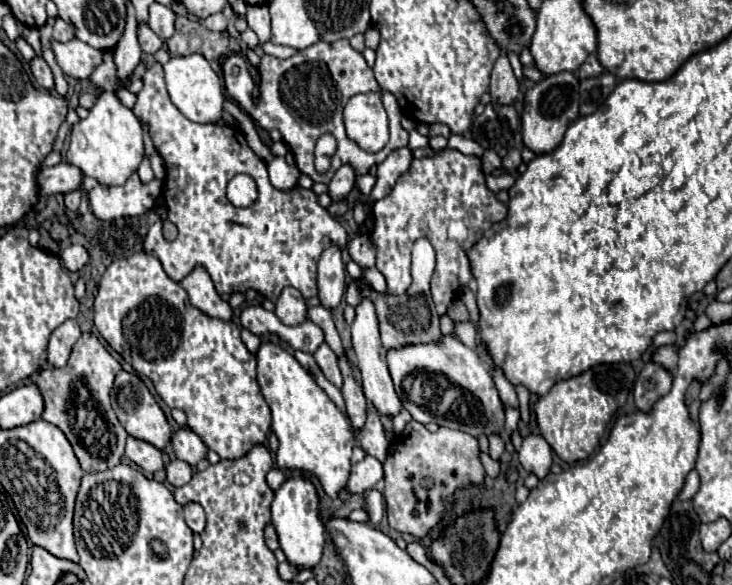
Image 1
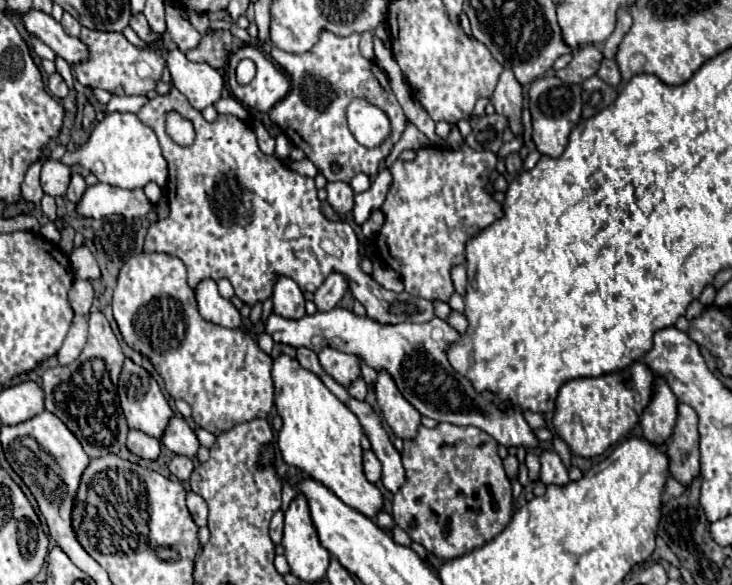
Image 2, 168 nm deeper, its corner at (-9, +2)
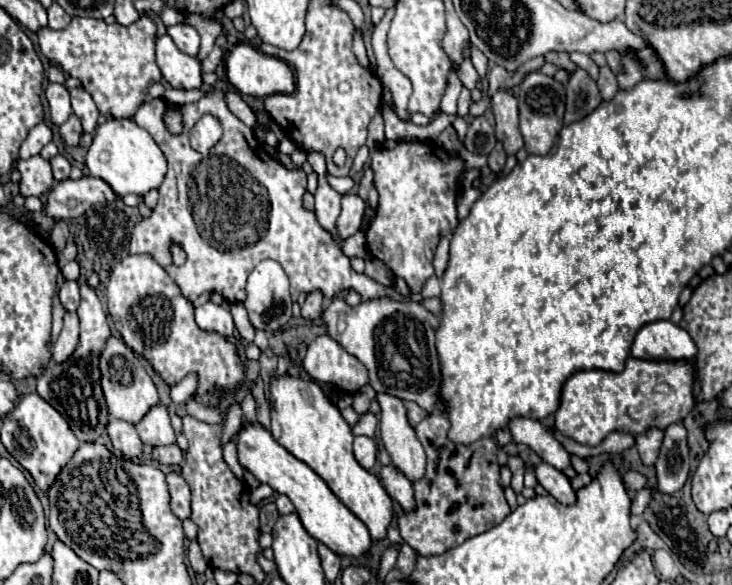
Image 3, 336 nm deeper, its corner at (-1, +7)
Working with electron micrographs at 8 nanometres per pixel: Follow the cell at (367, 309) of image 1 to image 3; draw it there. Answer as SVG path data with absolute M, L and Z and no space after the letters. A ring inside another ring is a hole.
M378 392L376 400L382 410L380 418L380 436L392 456L392 464L400 468L410 480L416 480L424 474L426 454L416 438L414 428L408 422L406 406L400 398L386 392Z

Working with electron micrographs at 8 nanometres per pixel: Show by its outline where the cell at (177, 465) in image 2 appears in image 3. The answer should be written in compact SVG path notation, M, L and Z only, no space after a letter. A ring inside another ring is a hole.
M172 444L172 446L158 446L158 448L154 448L152 456L154 456L156 462L166 464L166 466L174 466L174 464L182 462L182 450L176 444Z

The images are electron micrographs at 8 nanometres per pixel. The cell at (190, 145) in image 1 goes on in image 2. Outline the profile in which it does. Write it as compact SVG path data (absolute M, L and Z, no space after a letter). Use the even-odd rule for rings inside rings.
M172 87L168 95L158 95L150 103L146 103L136 115L144 125L148 125L156 133L164 159L168 161L168 169L170 169L170 177L168 177L170 213L166 219L160 219L154 225L150 225L146 241L144 241L144 253L160 251L160 253L180 257L184 265L188 267L188 285L192 289L196 289L196 285L202 279L212 279L212 281L228 279L238 299L242 299L246 305L252 307L254 303L264 303L272 295L272 285L274 285L276 275L288 275L300 285L302 291L314 293L326 281L326 277L334 271L334 273L344 275L344 279L348 281L354 293L354 299L358 299L366 307L368 317L380 323L386 323L386 325L404 323L404 321L424 323L434 317L432 301L408 295L404 291L402 293L388 291L360 269L360 243L352 227L344 221L328 221L320 213L320 201L316 197L314 179L298 175L274 155L264 155L258 147L256 133L252 131L248 123L240 121L234 115L218 115L214 123L208 123L200 115L200 111L196 111L176 87ZM166 111L178 111L180 115L184 115L186 119L194 123L196 139L190 147L180 147L168 137ZM290 225L296 225L300 229L300 235L296 239L284 239L284 231ZM324 239L334 241L334 245L342 251L342 255L334 257L326 253L320 247L320 241Z

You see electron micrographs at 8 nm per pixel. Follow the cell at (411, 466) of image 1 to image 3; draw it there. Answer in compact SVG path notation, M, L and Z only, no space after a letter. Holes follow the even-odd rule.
M442 412L428 414L416 426L416 436L428 456L426 472L412 482L416 508L412 512L404 510L396 518L404 542L422 556L444 554L446 550L460 546L466 538L500 524L510 514L500 484L500 466L496 460L498 446L494 438L480 438L464 446L448 440L448 430L450 420Z

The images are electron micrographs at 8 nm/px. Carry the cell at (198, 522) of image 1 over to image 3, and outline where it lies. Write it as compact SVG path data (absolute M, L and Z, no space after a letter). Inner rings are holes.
M170 472L166 476L166 482L168 482L168 488L170 488L170 508L172 508L172 512L180 520L190 518L190 488L188 488L186 480L180 474Z

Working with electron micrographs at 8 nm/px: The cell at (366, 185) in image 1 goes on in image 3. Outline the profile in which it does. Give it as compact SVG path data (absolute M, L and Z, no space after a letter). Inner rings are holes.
M328 176L328 182L340 194L348 194L352 190L352 186L354 186L354 180L350 176L344 176L344 178L332 178L332 176Z

